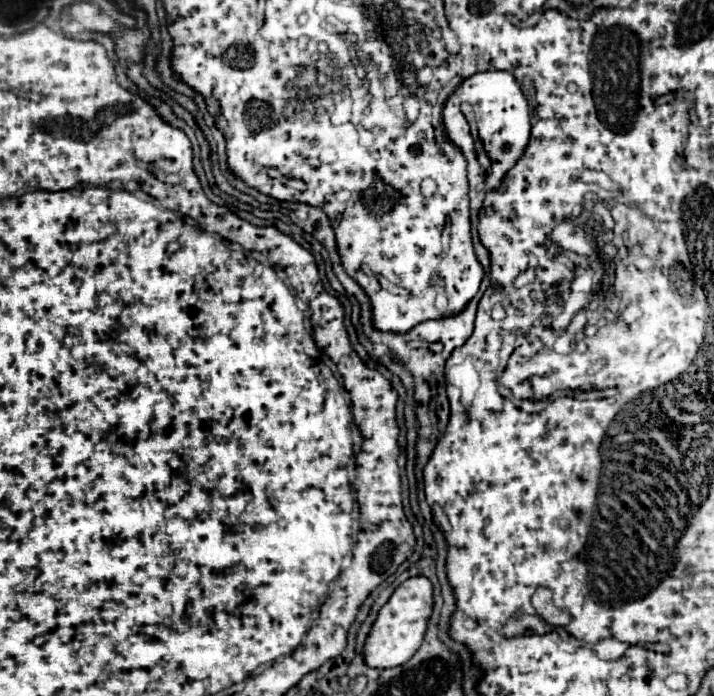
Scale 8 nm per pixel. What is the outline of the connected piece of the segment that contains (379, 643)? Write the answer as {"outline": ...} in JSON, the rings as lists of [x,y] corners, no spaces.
{"outline":[[[412,577],[404,581],[392,593],[386,605],[378,611],[378,617],[368,633],[368,639],[362,651],[364,663],[374,669],[404,665],[422,645],[430,613],[432,613],[432,583],[426,577]]]}

